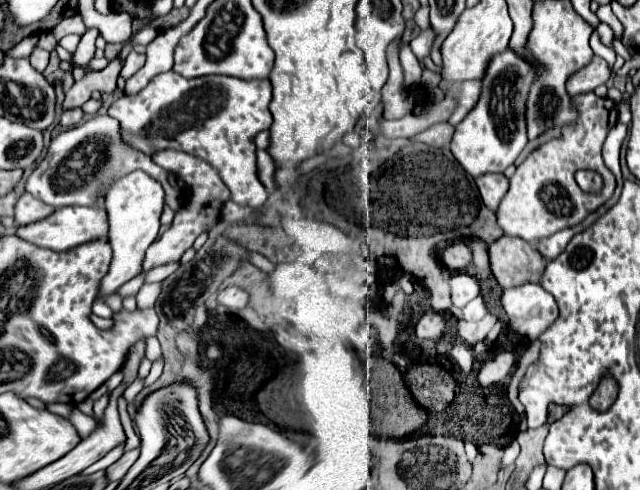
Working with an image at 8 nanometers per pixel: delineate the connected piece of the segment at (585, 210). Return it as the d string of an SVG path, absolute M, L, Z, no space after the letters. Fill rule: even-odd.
M583 93L573 97L579 111L575 125L561 129L561 139L549 141L535 149L511 177L511 187L497 209L497 223L503 227L505 235L521 237L529 243L547 239L561 231L563 227L579 225L589 213L597 211L611 199L615 191L615 175L607 171L603 163L603 143L611 129L613 119L617 119L617 105L611 99L601 99L595 93ZM593 169L603 175L605 187L599 195L585 193L575 181L575 171Z

